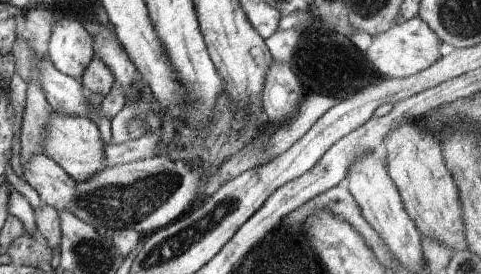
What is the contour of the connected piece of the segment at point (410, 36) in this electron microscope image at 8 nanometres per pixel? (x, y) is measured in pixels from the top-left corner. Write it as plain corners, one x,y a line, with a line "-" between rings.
419,16
399,22
386,33
380,33
372,39
372,45
366,51
367,58
380,72
383,78
406,78
428,69
442,57
440,52
442,42
436,33
420,19

